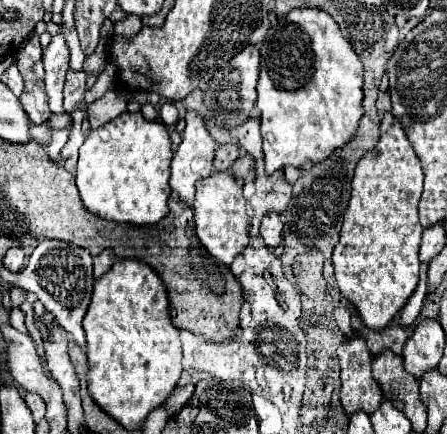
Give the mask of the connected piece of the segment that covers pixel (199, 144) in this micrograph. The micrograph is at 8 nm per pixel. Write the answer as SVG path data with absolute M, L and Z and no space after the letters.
M187 110L185 116L185 132L183 142L177 148L173 162L171 162L171 188L179 194L179 200L193 204L195 198L195 180L211 176L213 170L213 154L217 142L209 134L205 126L205 118L195 112Z

